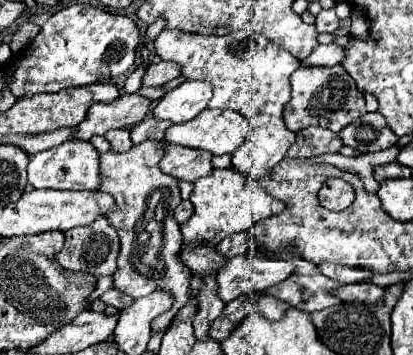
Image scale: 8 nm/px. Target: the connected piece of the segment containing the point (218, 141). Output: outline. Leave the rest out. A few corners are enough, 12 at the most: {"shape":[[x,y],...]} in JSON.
{"shape":[[204,109],[166,141],[234,153],[250,127],[238,111]]}

